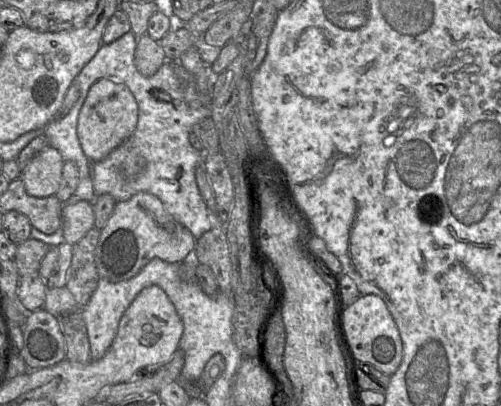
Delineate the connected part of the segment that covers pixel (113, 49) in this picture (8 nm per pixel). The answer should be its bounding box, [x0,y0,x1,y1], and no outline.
[44,31,224,240]

